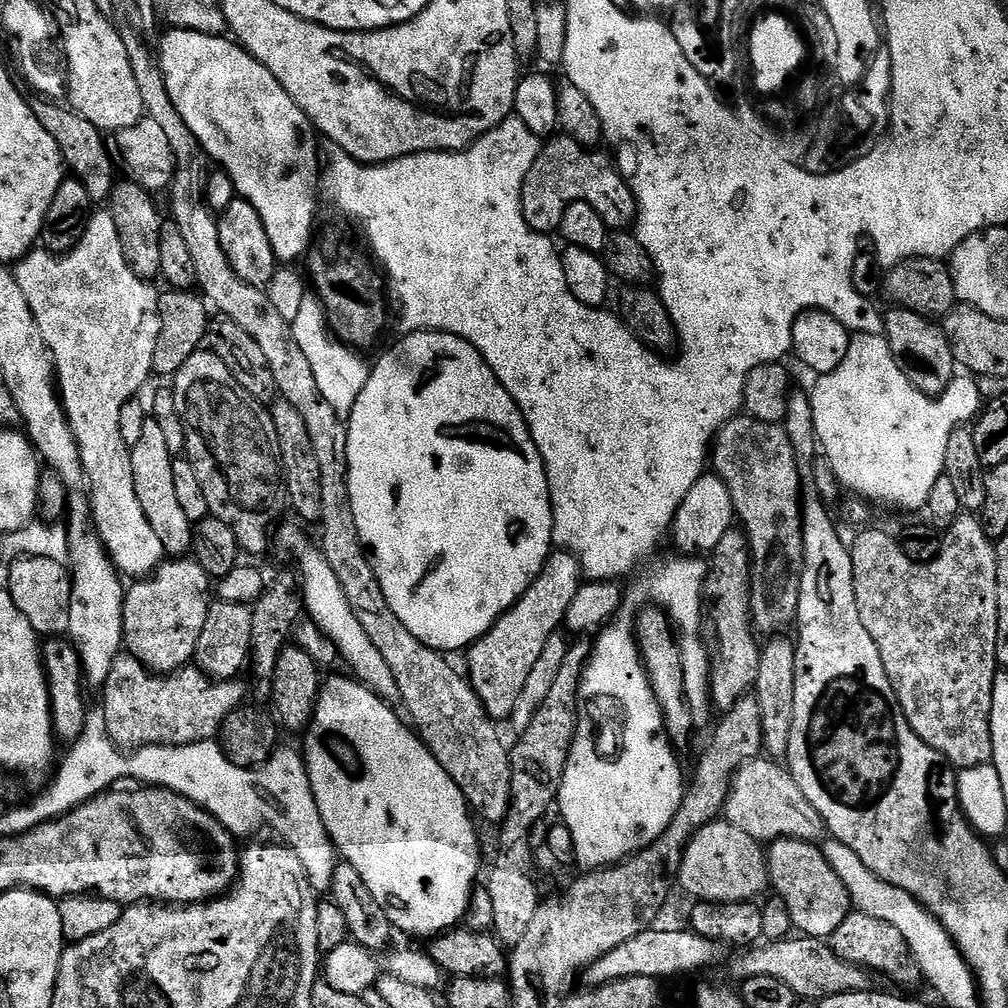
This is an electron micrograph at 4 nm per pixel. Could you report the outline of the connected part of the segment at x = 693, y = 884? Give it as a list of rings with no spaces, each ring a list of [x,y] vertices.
[[[721,818],[713,824],[702,826],[702,830],[698,830],[686,846],[678,884],[700,902],[752,902],[764,887],[769,887],[768,857],[761,841],[750,838],[750,834]]]

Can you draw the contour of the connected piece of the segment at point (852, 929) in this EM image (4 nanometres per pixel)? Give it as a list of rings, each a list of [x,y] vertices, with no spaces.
[[[851,911],[842,921],[842,926],[830,934],[827,944],[838,954],[838,958],[846,958],[846,962],[854,962],[854,966],[862,966],[877,977],[889,980],[900,988],[916,988],[925,983],[922,970],[910,950],[906,946],[906,938],[890,922],[882,922],[882,918],[870,918],[865,912]]]

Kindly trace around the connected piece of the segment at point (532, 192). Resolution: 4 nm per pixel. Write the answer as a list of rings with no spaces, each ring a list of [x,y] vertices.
[[[567,134],[557,135],[541,147],[534,166],[526,174],[524,189],[520,191],[524,217],[535,232],[555,233],[566,206],[574,202],[590,202],[590,206],[602,214],[602,222],[606,222],[610,230],[628,230],[635,225],[636,199],[613,157],[607,151],[600,151],[583,148]]]

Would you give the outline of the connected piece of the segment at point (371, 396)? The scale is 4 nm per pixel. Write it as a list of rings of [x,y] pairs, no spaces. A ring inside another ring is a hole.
[[[421,330],[409,332],[377,364],[371,365],[368,381],[358,394],[351,412],[346,417],[348,425],[348,489],[350,502],[354,510],[354,522],[360,535],[360,542],[370,553],[372,568],[386,594],[386,602],[394,614],[426,646],[435,652],[449,654],[467,649],[487,634],[492,625],[504,612],[519,600],[536,575],[544,568],[548,557],[554,551],[552,538],[552,499],[550,486],[546,478],[546,466],[538,454],[538,446],[530,438],[530,430],[524,421],[524,415],[518,410],[514,398],[498,382],[494,370],[478,354],[470,342],[460,336],[445,332]]]

